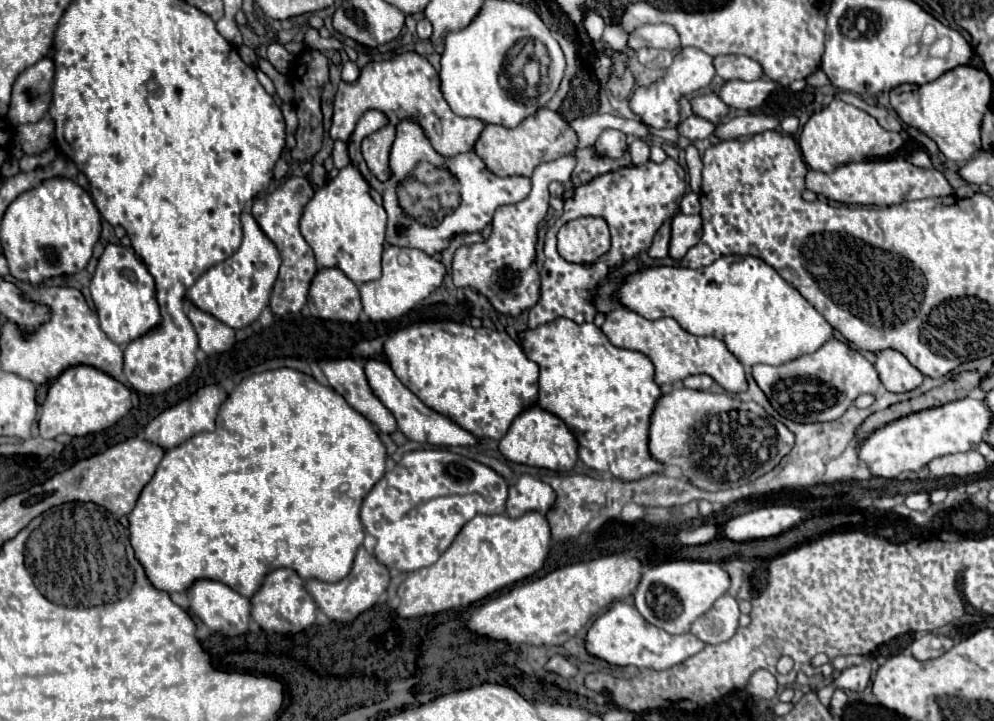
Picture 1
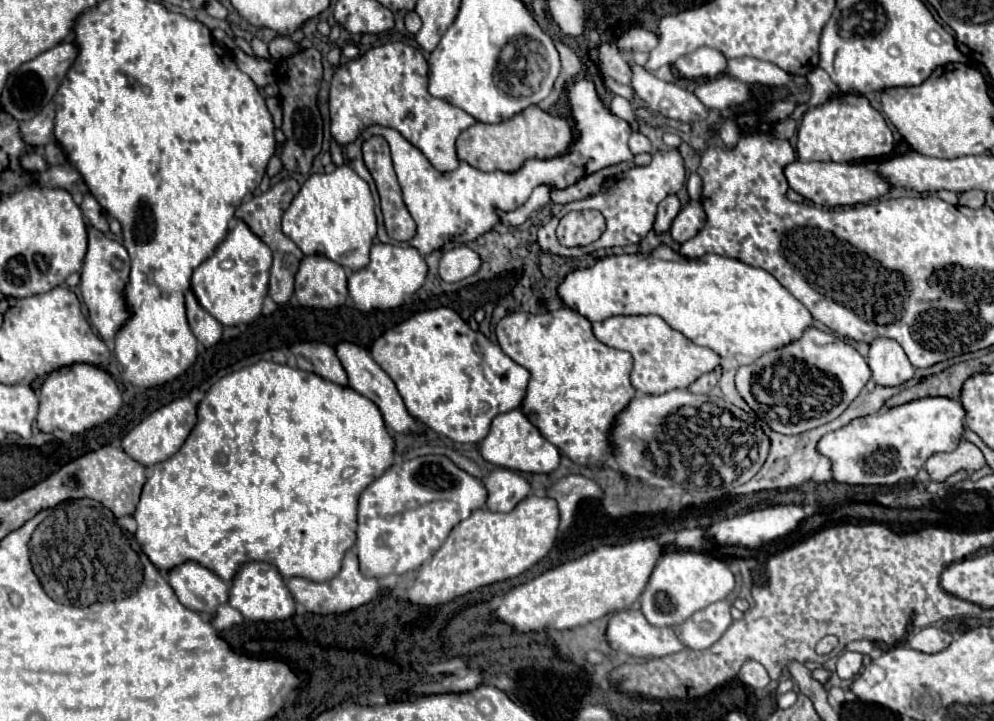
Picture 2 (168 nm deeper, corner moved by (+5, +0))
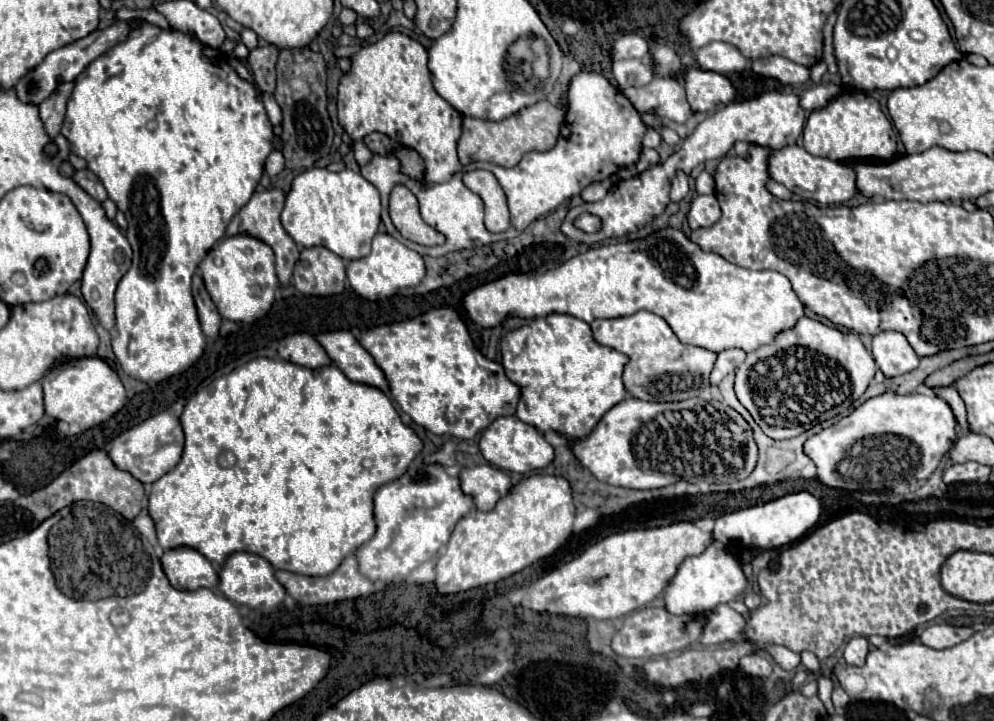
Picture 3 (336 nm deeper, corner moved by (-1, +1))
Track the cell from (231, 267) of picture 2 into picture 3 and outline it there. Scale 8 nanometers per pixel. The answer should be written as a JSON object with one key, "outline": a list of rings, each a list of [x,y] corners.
{"outline":[[[234,235],[224,237],[212,251],[208,251],[206,259],[200,263],[200,273],[210,293],[212,301],[220,315],[228,321],[240,323],[254,323],[264,317],[272,303],[278,289],[278,277],[274,271],[274,251],[260,239],[252,235]]]}

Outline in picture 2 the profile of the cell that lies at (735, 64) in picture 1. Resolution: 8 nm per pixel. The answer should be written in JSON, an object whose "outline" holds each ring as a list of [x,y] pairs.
{"outline":[[[736,58],[736,60],[728,60],[728,68],[726,72],[736,78],[742,80],[746,84],[768,84],[768,86],[784,86],[792,80],[792,74],[784,72],[782,68],[778,68],[772,62],[764,62],[758,58]]]}

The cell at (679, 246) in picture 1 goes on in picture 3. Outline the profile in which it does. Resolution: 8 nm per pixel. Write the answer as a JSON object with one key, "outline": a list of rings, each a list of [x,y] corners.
{"outline":[[[698,195],[688,213],[688,225],[690,229],[700,229],[700,227],[710,227],[720,219],[720,207],[714,195]]]}

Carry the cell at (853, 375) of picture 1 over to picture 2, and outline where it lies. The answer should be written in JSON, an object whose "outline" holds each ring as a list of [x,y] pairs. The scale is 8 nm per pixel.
{"outline":[[[810,326],[788,346],[762,354],[754,364],[740,366],[736,390],[774,432],[792,436],[838,418],[868,380],[870,368],[856,348],[830,332]]]}

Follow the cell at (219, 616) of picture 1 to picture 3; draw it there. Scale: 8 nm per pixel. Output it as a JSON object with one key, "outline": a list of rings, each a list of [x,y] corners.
{"outline":[[[190,547],[166,551],[162,555],[162,567],[170,585],[180,591],[194,591],[202,587],[212,589],[218,585],[218,571],[204,555]]]}

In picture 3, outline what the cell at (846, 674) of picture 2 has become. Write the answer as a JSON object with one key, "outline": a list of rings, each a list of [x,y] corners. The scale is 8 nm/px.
{"outline":[[[852,637],[844,649],[844,661],[846,665],[854,665],[854,667],[862,667],[866,663],[870,645],[864,637]]]}

